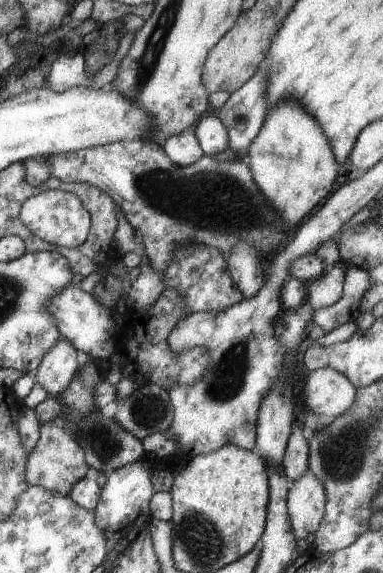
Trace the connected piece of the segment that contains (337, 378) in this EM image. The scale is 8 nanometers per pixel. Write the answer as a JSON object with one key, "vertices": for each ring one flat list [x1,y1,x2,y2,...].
{"vertices":[[319,368,305,377,305,403,319,417,332,420,343,415,355,401,357,388,333,368]]}

